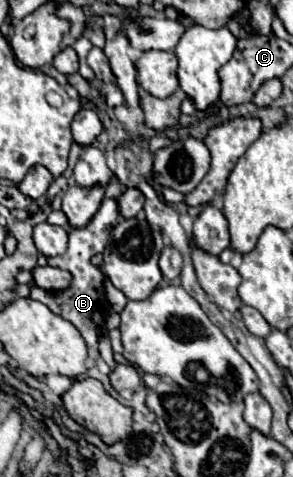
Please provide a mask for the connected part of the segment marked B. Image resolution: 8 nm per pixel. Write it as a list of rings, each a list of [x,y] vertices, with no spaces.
[[[104,198],[100,210],[98,210],[96,216],[90,220],[90,224],[84,226],[84,228],[76,228],[76,230],[70,232],[68,250],[66,250],[64,254],[60,254],[60,256],[48,258],[48,264],[50,264],[50,266],[58,266],[58,268],[68,270],[68,272],[72,274],[72,282],[70,282],[68,288],[58,290],[58,292],[48,292],[48,290],[40,290],[38,286],[32,286],[32,290],[30,290],[30,298],[32,298],[32,300],[44,302],[54,314],[70,320],[70,322],[78,328],[78,332],[80,332],[82,338],[86,340],[88,354],[92,356],[92,360],[100,358],[100,352],[98,352],[100,322],[106,318],[106,312],[108,312],[108,302],[106,302],[106,294],[104,294],[106,274],[102,272],[100,266],[92,264],[92,256],[104,252],[104,248],[106,248],[106,244],[108,244],[108,238],[110,238],[110,232],[112,232],[112,226],[116,224],[116,214],[118,214],[118,204],[116,204],[116,200]]]

